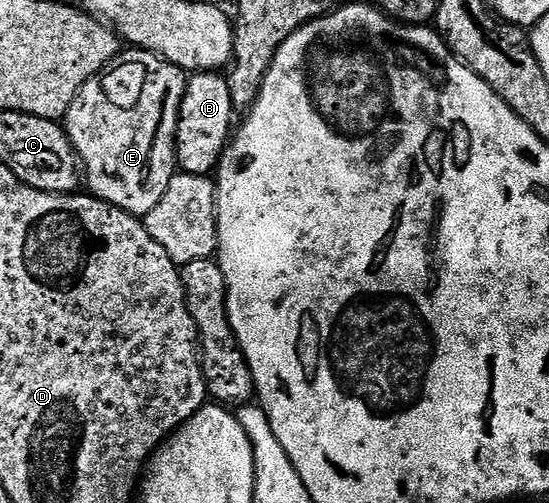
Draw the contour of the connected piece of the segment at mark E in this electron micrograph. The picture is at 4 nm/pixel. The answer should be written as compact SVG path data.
M130 48L118 57L96 78L90 78L68 108L64 129L74 151L78 153L84 182L89 193L102 202L112 204L135 216L145 216L160 204L170 181L176 173L174 137L178 131L178 113L186 94L187 75L178 66L148 50Z

